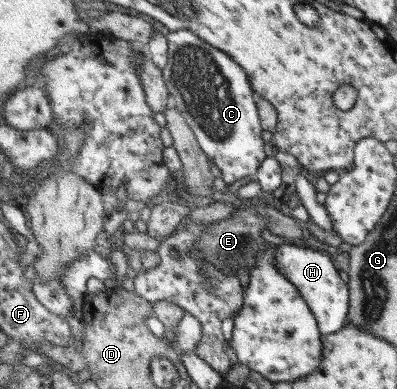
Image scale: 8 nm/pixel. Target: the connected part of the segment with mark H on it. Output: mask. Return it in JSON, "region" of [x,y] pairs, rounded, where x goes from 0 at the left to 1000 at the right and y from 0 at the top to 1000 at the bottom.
{"region":[[[751,622],[700,632],[695,663],[695,692],[756,746],[756,756],[791,802],[811,859],[834,861],[859,851],[872,838],[884,756],[877,751],[877,730],[856,715],[854,689],[831,668],[831,656]]]}

